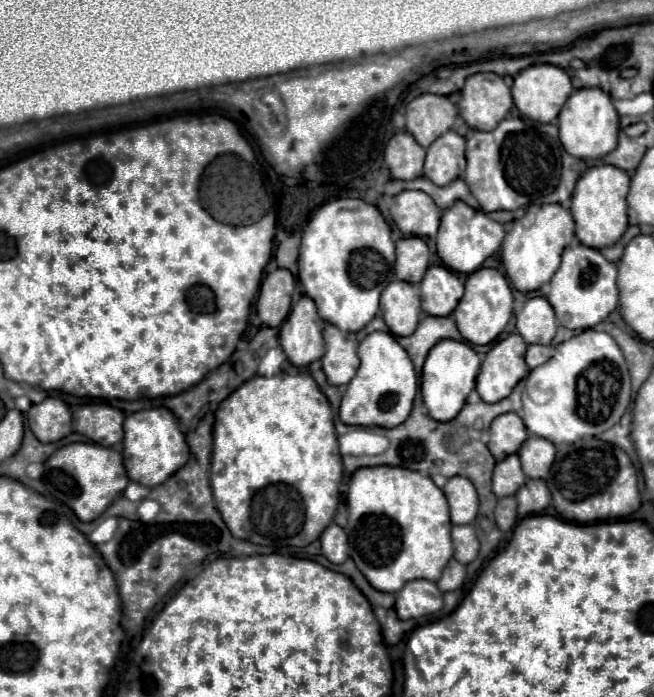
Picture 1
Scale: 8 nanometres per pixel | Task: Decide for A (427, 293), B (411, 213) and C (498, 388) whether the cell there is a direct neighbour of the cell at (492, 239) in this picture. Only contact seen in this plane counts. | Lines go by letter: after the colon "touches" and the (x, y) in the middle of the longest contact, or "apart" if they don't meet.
A: touches (449, 268)
B: touches (439, 224)
C: apart

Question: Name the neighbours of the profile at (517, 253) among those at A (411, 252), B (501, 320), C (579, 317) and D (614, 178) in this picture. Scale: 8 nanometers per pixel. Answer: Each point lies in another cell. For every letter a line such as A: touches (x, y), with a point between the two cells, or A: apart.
A: apart
B: touches (506, 278)
C: touches (560, 260)
D: touches (574, 222)

